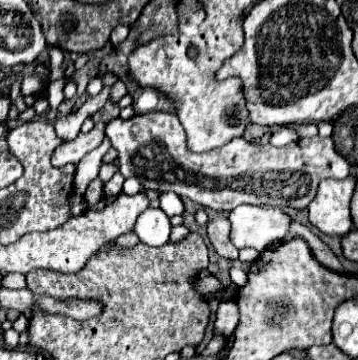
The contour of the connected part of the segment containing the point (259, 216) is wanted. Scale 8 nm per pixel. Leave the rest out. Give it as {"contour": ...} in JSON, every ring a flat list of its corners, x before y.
{"contour":[[240,205,230,211,228,219,232,223,230,239,234,247,252,247,260,253,282,241,290,225,290,217,278,207]]}

